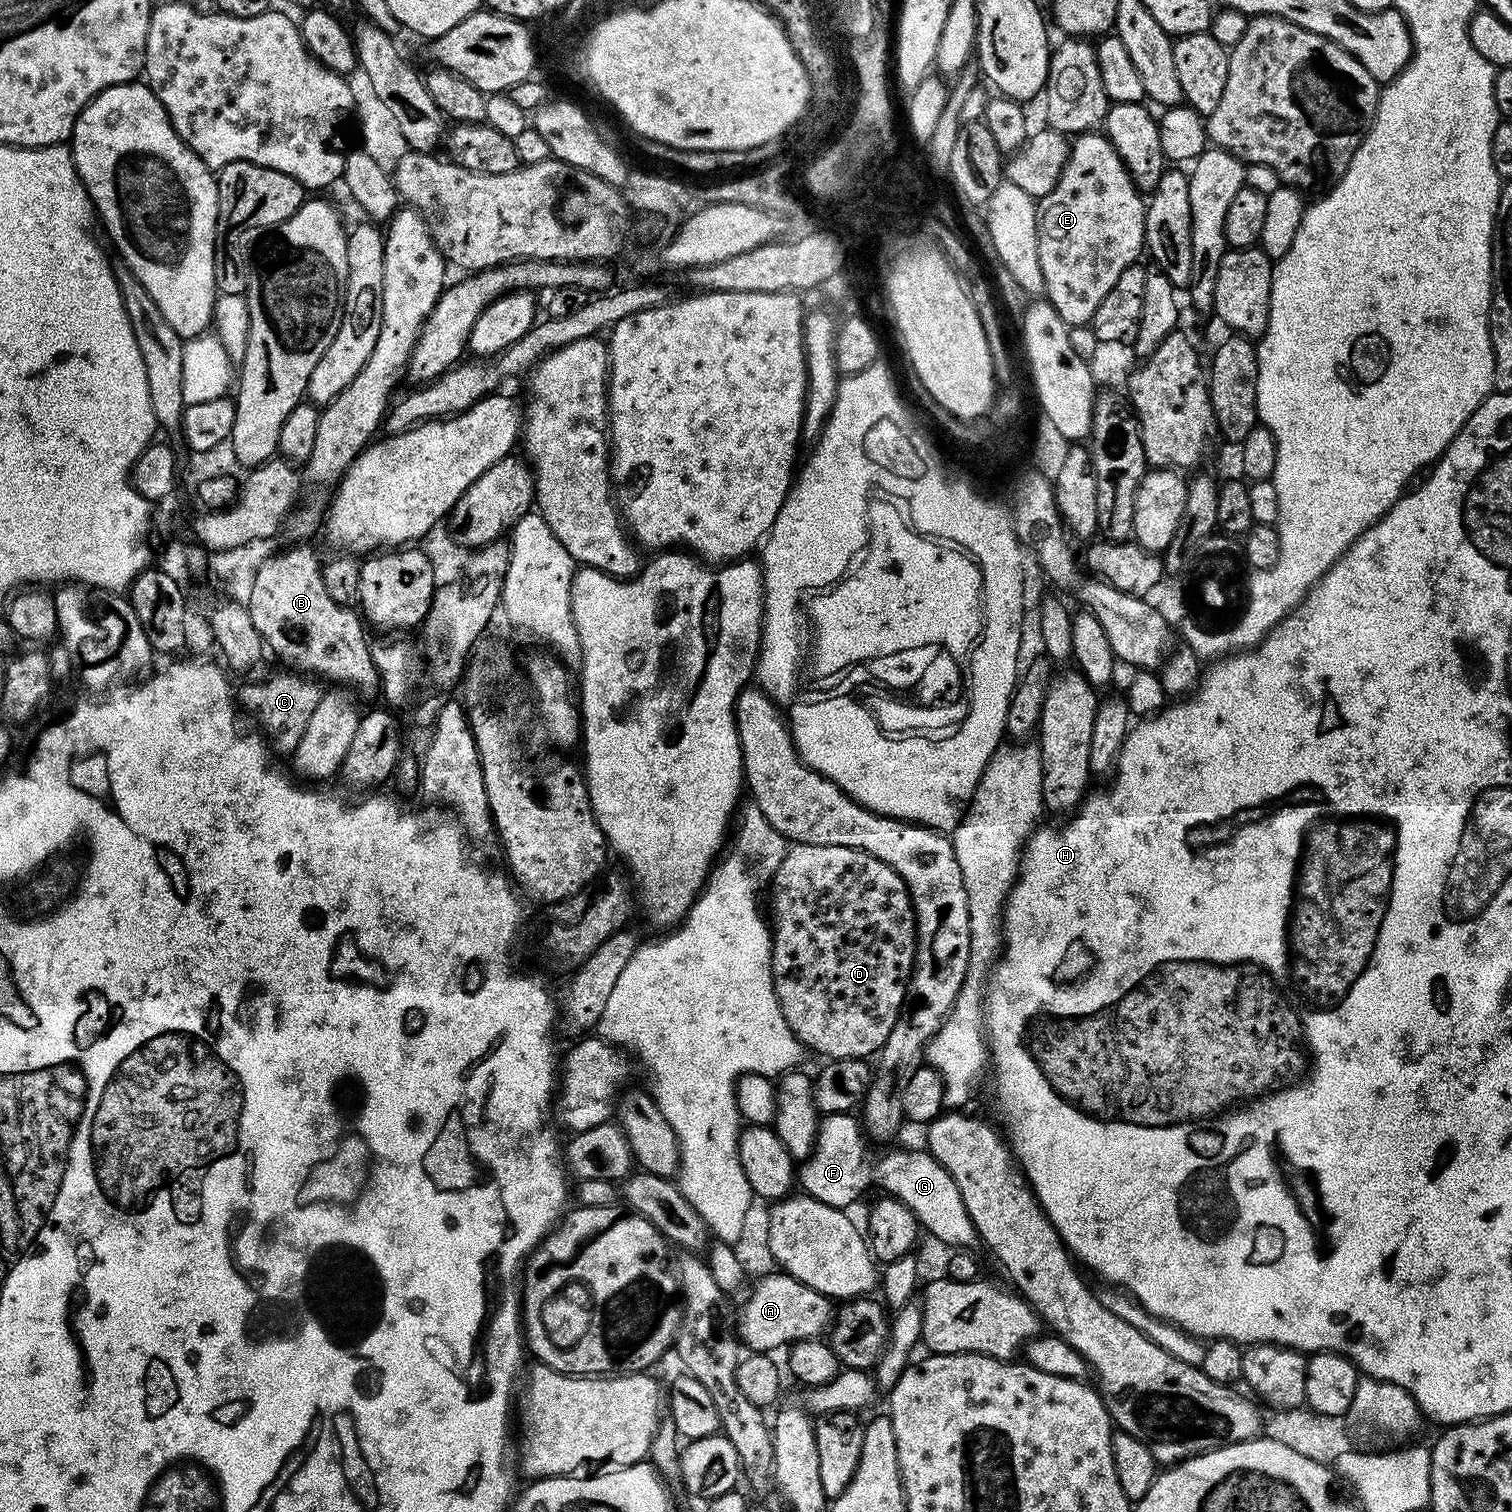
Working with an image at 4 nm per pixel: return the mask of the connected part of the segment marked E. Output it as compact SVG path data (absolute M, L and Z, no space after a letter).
M1077 135L1071 141L1058 186L1050 190L1050 194L1039 197L1036 206L1036 237L1038 262L1042 266L1043 295L1069 326L1091 325L1094 310L1098 310L1102 298L1106 298L1114 282L1118 282L1122 270L1137 263L1141 259L1140 252L1142 256L1145 251L1145 197L1130 178L1107 135L1096 135Z

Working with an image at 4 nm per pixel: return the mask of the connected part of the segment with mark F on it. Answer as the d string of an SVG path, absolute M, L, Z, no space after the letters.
M847 1112L827 1113L816 1125L816 1138L812 1141L812 1151L803 1157L798 1168L798 1184L803 1195L813 1196L826 1206L841 1210L851 1209L851 1204L859 1198L862 1186L870 1178L868 1152L864 1149L866 1136L857 1117Z

